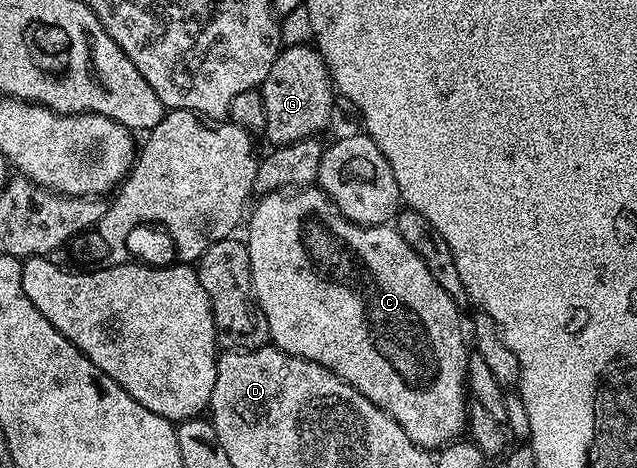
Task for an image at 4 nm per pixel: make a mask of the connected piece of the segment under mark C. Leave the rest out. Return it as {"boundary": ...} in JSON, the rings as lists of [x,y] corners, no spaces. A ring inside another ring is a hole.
{"boundary":[[[295,188],[290,192],[272,193],[270,196],[264,197],[262,201],[263,203],[261,203],[255,211],[253,211],[254,209],[250,211],[249,217],[246,219],[245,227],[247,226],[247,234],[245,233],[245,241],[247,244],[247,251],[249,252],[249,264],[251,265],[251,275],[253,276],[255,298],[259,302],[261,312],[267,321],[267,327],[271,333],[270,341],[274,346],[276,346],[278,350],[285,351],[286,354],[292,354],[298,358],[304,358],[310,362],[321,364],[327,368],[329,372],[333,372],[337,376],[341,376],[341,380],[345,380],[350,386],[357,388],[357,392],[361,392],[361,396],[365,396],[369,400],[373,400],[373,404],[377,404],[386,412],[386,414],[389,415],[390,418],[397,420],[397,424],[401,424],[401,428],[405,428],[405,436],[409,436],[409,440],[413,440],[413,444],[422,446],[425,450],[435,452],[446,446],[447,443],[456,441],[456,439],[464,433],[467,425],[467,409],[469,401],[469,391],[467,389],[467,360],[469,357],[469,342],[468,339],[467,342],[463,339],[463,330],[459,327],[459,314],[461,314],[461,308],[455,305],[453,300],[449,298],[448,293],[445,292],[445,289],[441,288],[440,284],[437,284],[432,273],[429,272],[428,268],[425,268],[425,262],[421,260],[421,256],[419,256],[417,252],[415,252],[413,248],[411,248],[409,244],[401,238],[394,225],[358,226],[357,224],[350,222],[350,220],[345,216],[341,216],[338,208],[332,204],[329,200],[329,196],[324,192],[324,190],[318,188]]]}

